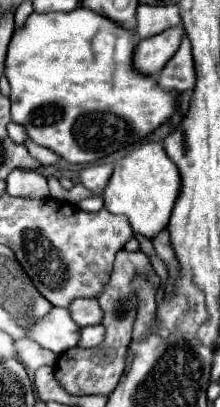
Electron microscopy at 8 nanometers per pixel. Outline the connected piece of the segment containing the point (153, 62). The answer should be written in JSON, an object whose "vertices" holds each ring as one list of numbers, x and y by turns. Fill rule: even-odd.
{"vertices":[[173,27,165,33,159,33,157,37,149,37,145,41,139,41,135,45,133,53,133,69,143,75,155,77,161,71,161,65,173,57,173,53,179,49,183,29]]}

